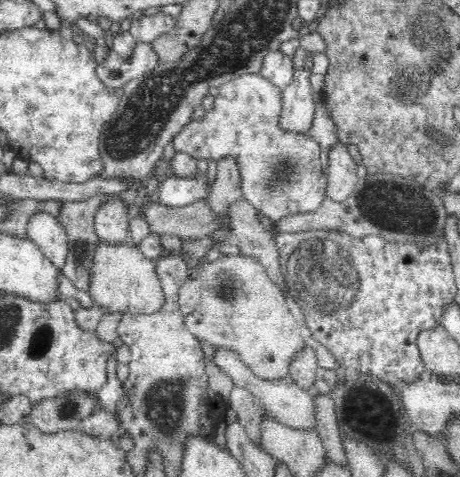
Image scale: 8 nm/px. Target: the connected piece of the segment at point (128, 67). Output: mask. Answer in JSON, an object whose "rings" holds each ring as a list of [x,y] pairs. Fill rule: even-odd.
{"rings":[[[136,42],[135,47],[127,58],[110,48],[105,61],[97,64],[97,78],[108,88],[123,88],[127,81],[143,77],[144,73],[157,65],[157,55],[151,44]]]}

